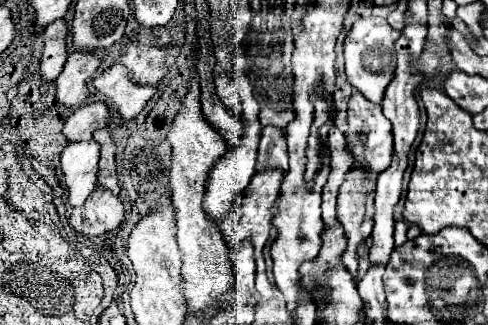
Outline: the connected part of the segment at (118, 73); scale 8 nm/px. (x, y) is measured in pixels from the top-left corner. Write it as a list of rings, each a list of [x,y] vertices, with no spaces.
[[[115,63],[99,77],[95,77],[93,87],[121,113],[123,119],[133,119],[139,115],[149,99],[157,93],[153,85],[139,85],[131,81],[129,71],[121,63]]]

